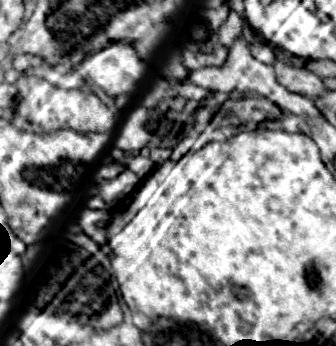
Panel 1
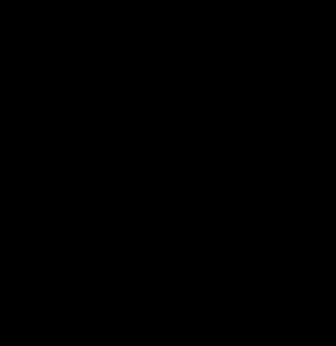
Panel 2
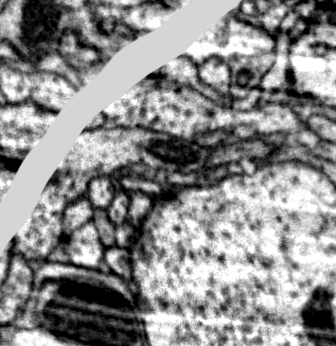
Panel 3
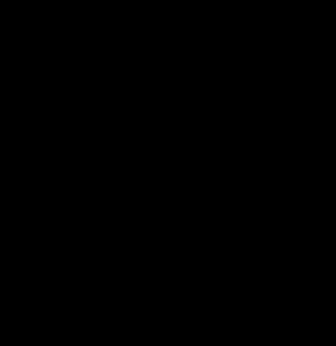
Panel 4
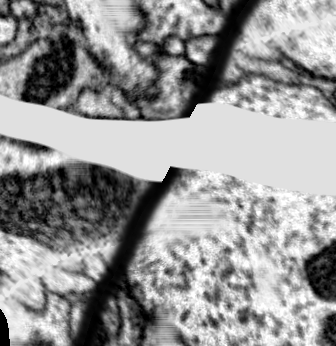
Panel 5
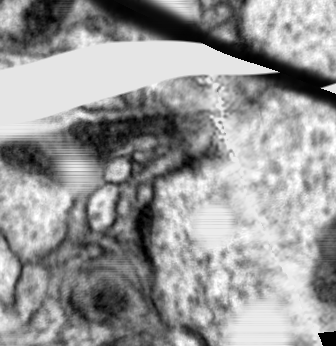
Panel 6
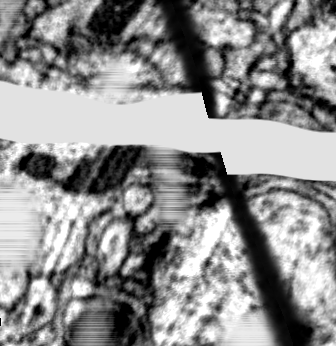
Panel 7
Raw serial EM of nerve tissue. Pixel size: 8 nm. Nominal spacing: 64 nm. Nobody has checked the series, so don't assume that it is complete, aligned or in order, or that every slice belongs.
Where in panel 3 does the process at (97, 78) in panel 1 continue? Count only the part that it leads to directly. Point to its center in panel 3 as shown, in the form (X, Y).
(71, 46)

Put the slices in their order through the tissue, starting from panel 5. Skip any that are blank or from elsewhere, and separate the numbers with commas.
5, 6, 7, 3, 1

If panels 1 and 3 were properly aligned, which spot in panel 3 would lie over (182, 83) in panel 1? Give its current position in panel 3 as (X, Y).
(217, 120)

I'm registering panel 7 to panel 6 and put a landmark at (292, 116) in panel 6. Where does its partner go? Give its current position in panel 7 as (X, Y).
(274, 208)

